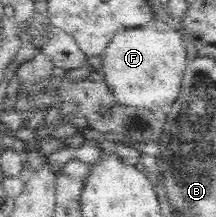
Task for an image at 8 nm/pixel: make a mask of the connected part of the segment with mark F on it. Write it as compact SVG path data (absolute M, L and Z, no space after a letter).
M160 18L117 32L102 55L105 83L116 96L116 103L149 110L159 110L165 104L171 106L181 92L188 64L185 44L183 33Z

